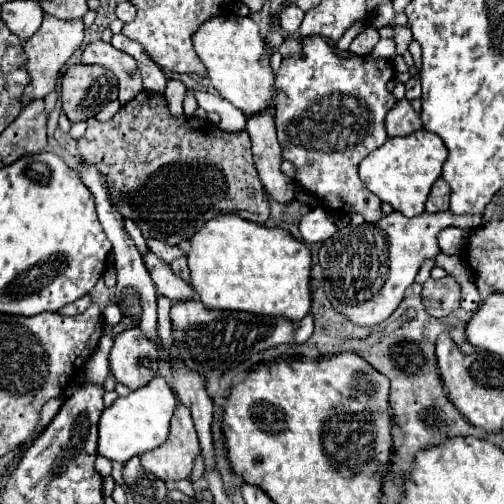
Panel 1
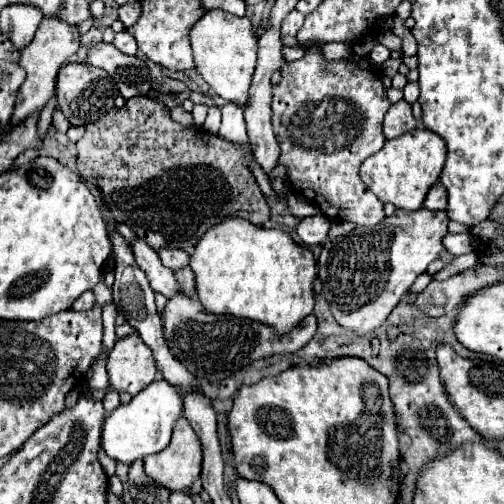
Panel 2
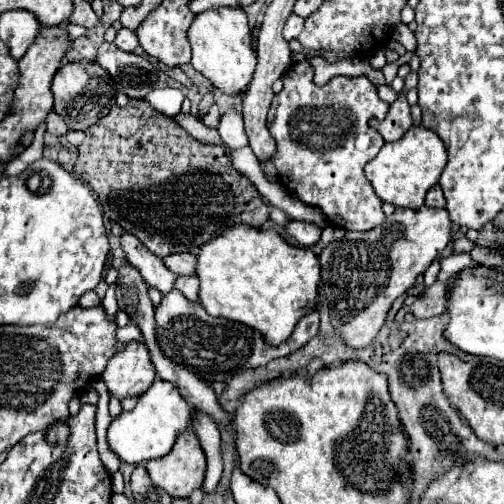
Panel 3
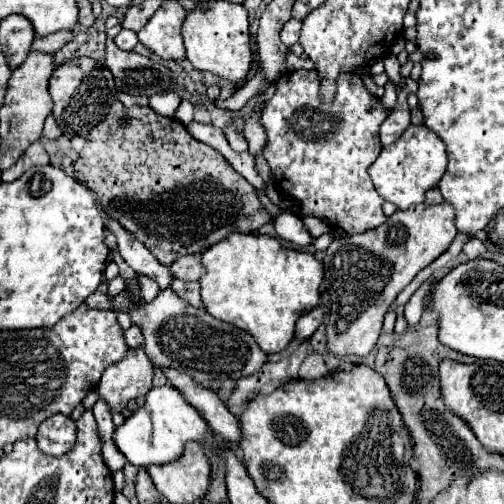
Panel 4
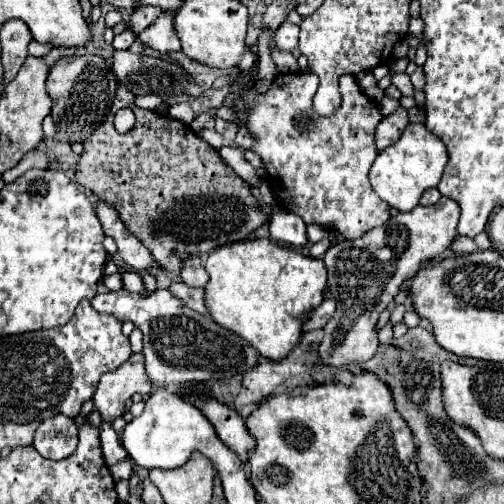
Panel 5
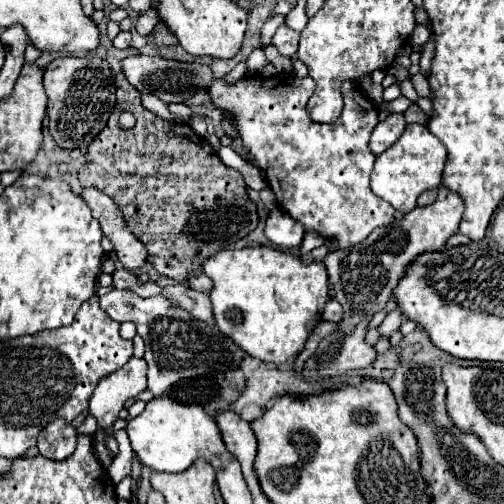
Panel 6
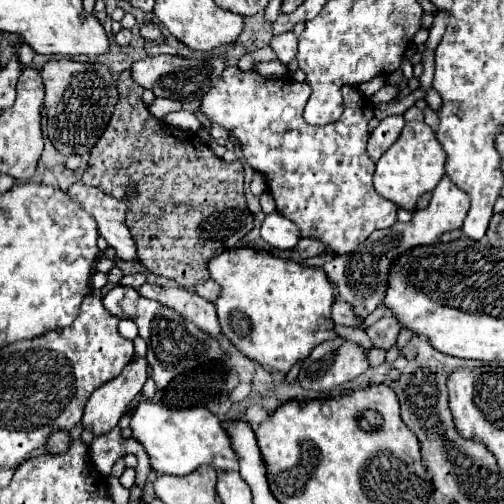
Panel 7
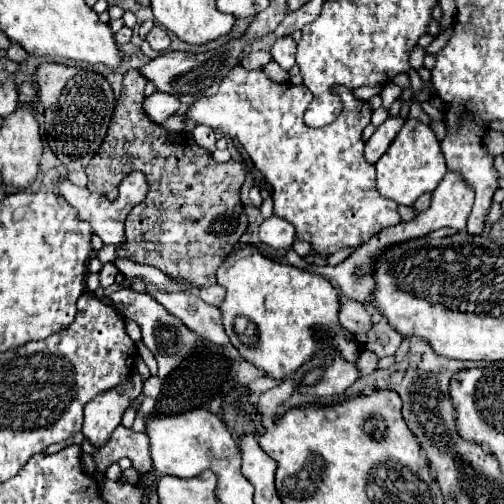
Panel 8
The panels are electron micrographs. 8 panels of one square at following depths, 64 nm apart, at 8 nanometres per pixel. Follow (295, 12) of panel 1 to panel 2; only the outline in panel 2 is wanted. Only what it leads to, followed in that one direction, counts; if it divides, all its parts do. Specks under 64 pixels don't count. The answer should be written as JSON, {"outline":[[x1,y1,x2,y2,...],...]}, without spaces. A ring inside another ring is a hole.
{"outline":[[292,10,282,22,282,34,284,36,296,36,298,30,302,28,302,24,304,24,304,14,300,14,298,10]]}

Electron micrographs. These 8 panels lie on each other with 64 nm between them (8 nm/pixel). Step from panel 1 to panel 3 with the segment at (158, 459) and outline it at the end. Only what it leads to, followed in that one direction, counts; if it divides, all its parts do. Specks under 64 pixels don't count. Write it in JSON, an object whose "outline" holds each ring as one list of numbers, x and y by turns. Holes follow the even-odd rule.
{"outline":[[190,432,176,440,176,448,168,456,150,460,146,470,154,486,168,492,170,498,188,498,192,490,202,488,206,456,196,434]]}

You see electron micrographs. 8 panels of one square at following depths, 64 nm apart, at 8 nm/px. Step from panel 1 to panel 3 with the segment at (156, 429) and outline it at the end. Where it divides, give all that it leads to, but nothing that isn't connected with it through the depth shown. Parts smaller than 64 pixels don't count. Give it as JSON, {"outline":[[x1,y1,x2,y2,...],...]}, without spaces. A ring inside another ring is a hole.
{"outline":[[156,380,150,390,138,398,138,404,132,412,122,412,116,420,112,420,108,428,108,444,122,462,136,466,172,452,178,436,184,432,194,432,192,408,172,384]]}

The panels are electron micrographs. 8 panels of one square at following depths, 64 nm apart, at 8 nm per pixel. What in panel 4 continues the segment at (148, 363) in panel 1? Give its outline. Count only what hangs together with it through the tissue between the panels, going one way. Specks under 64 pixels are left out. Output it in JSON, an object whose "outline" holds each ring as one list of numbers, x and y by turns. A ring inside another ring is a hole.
{"outline":[[142,348,128,350,126,358,108,366,100,384,98,398,104,400,110,412,122,412,130,400,146,396,154,382,154,370]]}

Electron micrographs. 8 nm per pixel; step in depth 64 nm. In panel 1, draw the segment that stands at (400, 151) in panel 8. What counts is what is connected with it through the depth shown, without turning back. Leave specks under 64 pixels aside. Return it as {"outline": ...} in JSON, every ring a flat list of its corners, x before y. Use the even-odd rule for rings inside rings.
{"outline":[[418,130,404,138,388,138,382,148,374,150,360,162,360,180,382,202,394,206,404,216,416,216,424,212,424,202,432,184,440,178,442,164,448,156,444,142,428,130]]}

